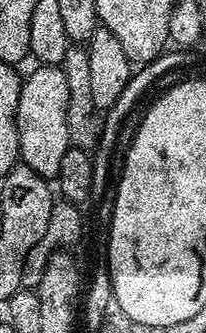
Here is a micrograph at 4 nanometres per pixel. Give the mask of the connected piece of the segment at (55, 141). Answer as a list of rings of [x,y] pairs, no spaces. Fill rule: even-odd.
[[[41,65],[30,77],[26,76],[19,91],[17,108],[17,134],[19,135],[19,157],[24,165],[31,167],[43,178],[56,179],[59,163],[71,147],[67,125],[67,75],[64,68],[56,65]]]

